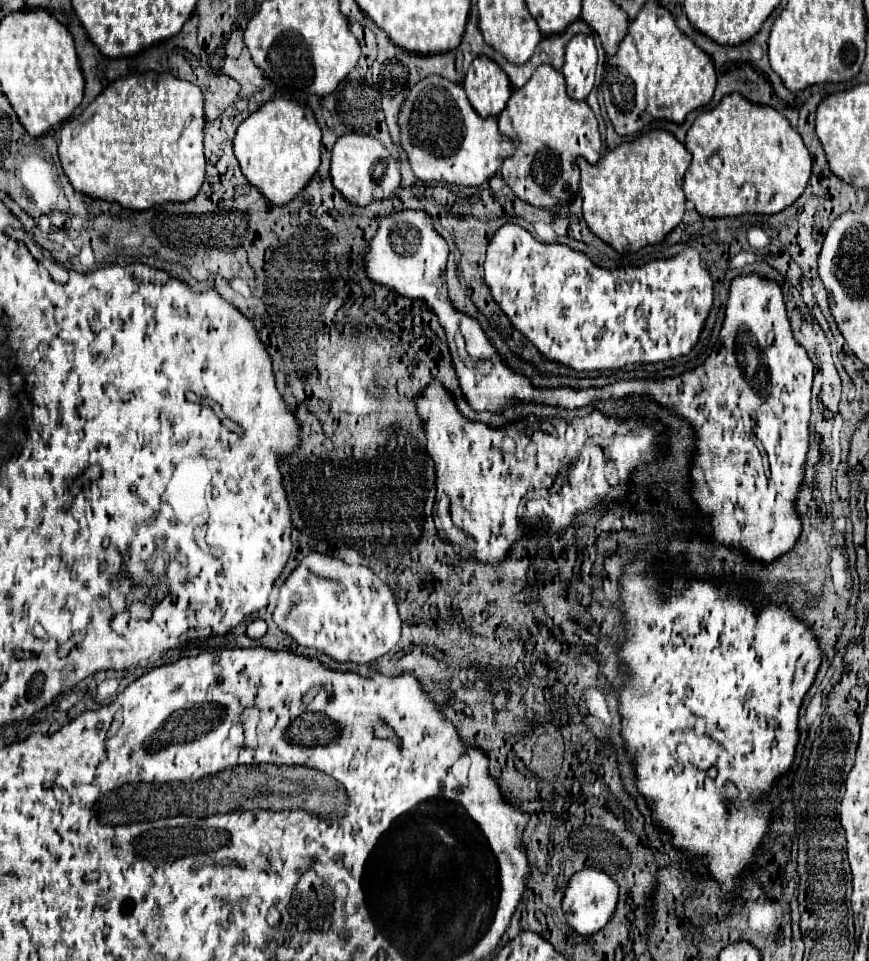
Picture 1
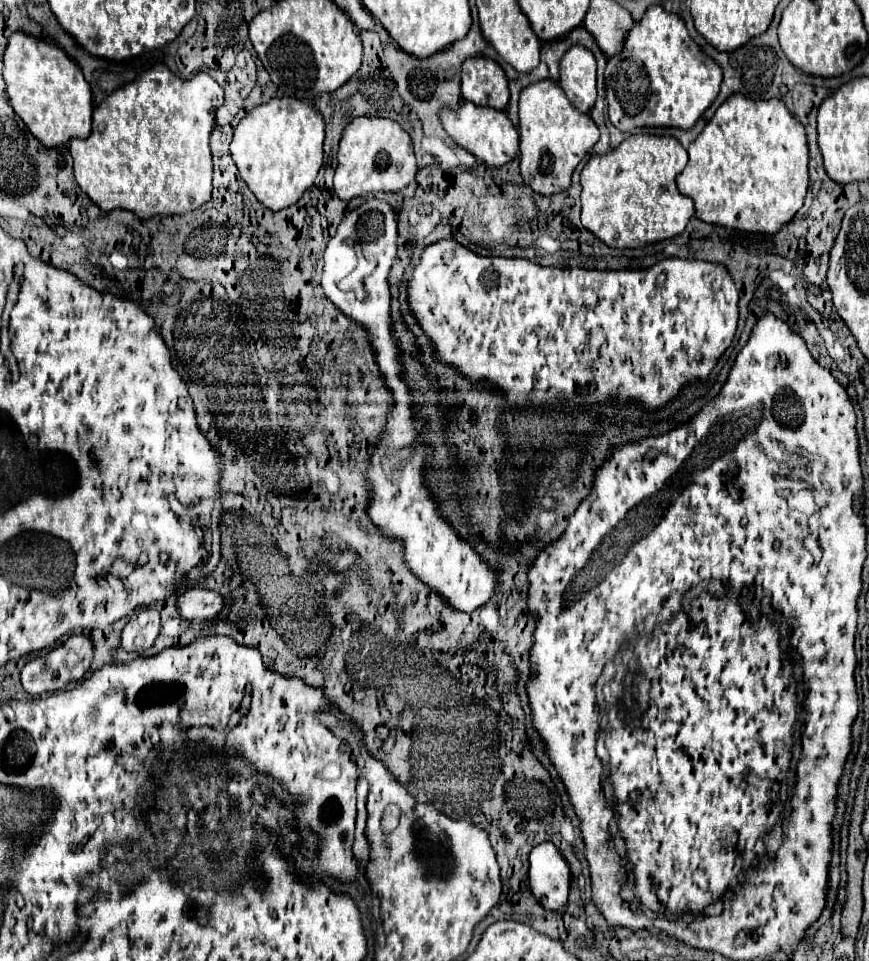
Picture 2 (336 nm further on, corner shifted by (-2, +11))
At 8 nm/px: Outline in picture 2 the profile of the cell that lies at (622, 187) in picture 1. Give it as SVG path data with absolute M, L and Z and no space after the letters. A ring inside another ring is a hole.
M629 135L619 147L605 155L591 155L589 163L581 171L581 223L605 245L615 249L635 249L647 243L657 243L669 237L683 233L687 221L693 215L693 201L687 195L681 195L675 185L675 173L681 173L685 167L687 151L673 137L641 137Z

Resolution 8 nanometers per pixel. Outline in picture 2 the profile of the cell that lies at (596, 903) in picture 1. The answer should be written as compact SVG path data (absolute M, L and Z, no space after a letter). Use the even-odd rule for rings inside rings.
M541 843L531 851L529 885L545 909L557 911L567 905L571 889L571 867L553 843Z

